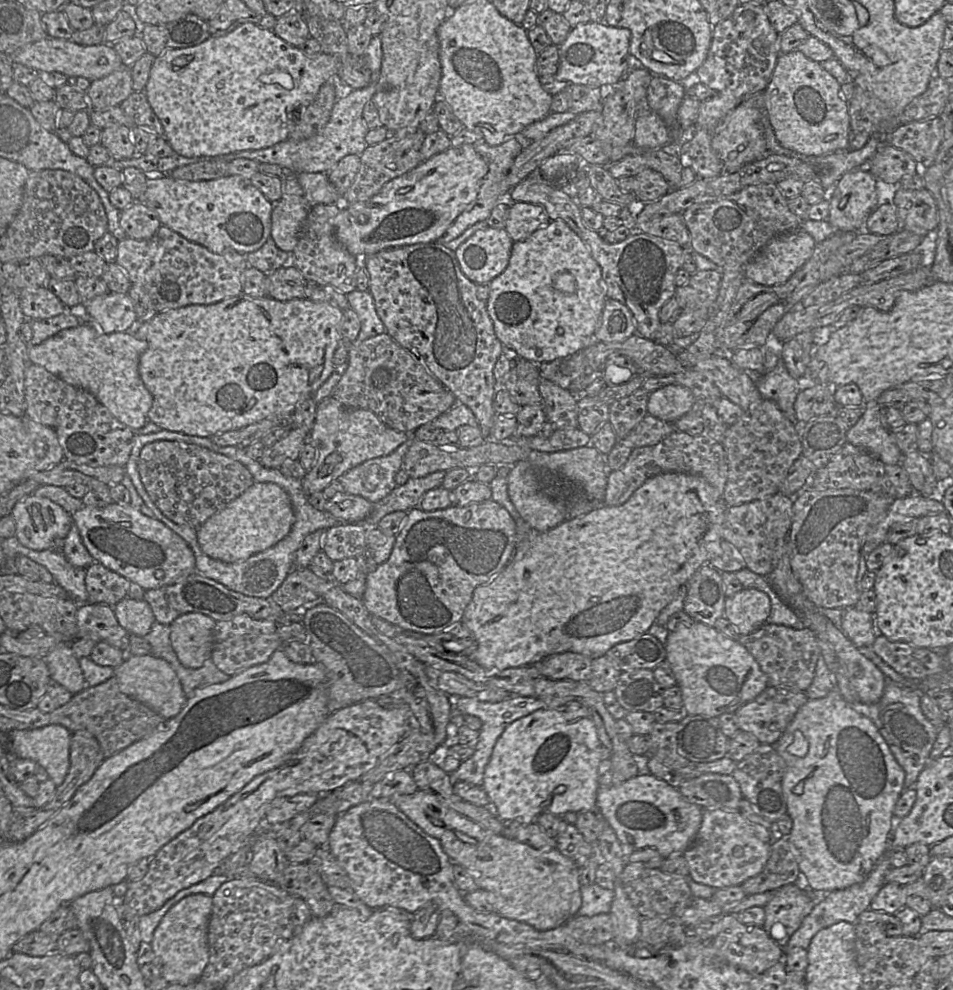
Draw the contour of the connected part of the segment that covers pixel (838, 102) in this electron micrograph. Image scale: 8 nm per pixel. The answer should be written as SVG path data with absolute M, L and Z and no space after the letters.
M799 50L781 53L763 95L764 111L781 146L807 156L821 156L837 150L848 150L849 102L842 97L839 82L820 63L807 58Z

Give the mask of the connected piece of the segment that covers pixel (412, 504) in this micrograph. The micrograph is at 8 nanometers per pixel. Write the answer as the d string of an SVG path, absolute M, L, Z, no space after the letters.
M438 471L421 478L409 478L385 498L373 504L371 512L363 521L367 527L377 526L379 521L394 511L405 511L417 508L422 496L429 490L441 487L447 471Z

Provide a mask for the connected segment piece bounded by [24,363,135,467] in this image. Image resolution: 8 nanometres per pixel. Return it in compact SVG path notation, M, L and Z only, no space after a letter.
M32 363L25 374L26 416L52 428L64 458L90 466L125 466L135 440L135 431L117 420L86 390L74 387L44 367Z

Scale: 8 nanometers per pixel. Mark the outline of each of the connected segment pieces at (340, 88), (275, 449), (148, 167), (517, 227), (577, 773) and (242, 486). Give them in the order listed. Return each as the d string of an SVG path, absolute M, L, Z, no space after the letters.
M380 34L372 36L362 56L363 63L371 73L370 83L364 88L353 89L340 80L337 82L337 77L334 77L337 100L333 106L331 117L325 126L312 137L301 141L287 139L268 148L241 151L211 158L218 158L228 163L237 158L246 158L259 163L277 164L285 169L285 172L328 173L343 157L350 154L360 156L367 147L365 136L369 130L363 119L363 108L377 90L382 57L383 51Z
M290 428L285 437L269 447L265 447L258 461L266 468L279 469L287 460L298 460L309 433L298 428Z
M175 153L168 157L155 157L151 154L143 154L119 161L111 158L104 164L104 166L114 168L120 172L127 167L135 167L143 171L147 175L148 179L157 179L168 175L177 168L204 160L206 159L198 157L187 158Z
M516 202L509 207L505 230L514 242L528 238L550 222L545 209L538 204Z
M541 708L513 721L505 728L496 741L485 767L482 787L491 802L491 808L488 810L500 821L515 820L528 824L535 821L536 817L544 812L562 815L569 811L576 813L590 811L595 814L601 824L601 833L594 844L600 849L600 854L605 862L611 865L615 876L614 899L609 911L613 921L613 939L610 943L626 947L639 940L642 919L620 883L620 875L626 863L629 862L629 853L634 851L634 848L621 844L615 831L597 807L597 791L600 787L598 766L601 762L601 752L602 744L591 717L569 721L566 719L563 709Z
M157 440L143 446L138 457L141 481L164 516L179 525L198 528L254 484L250 471L240 462L205 447L183 441Z

